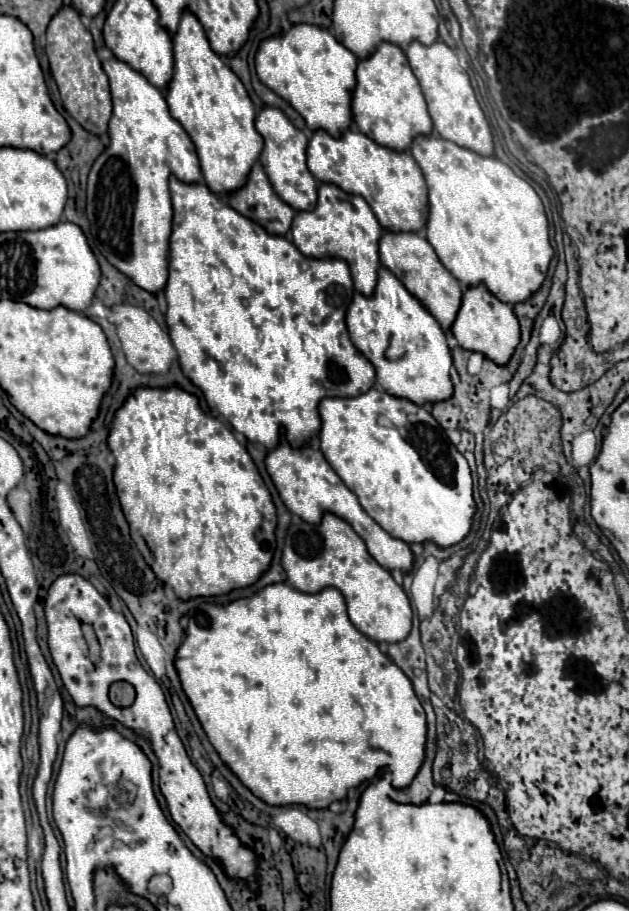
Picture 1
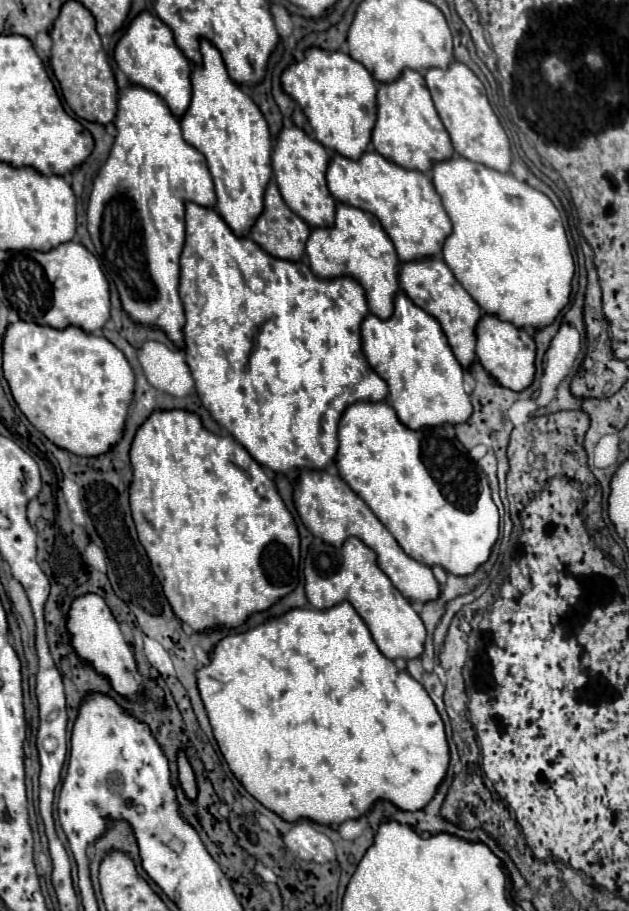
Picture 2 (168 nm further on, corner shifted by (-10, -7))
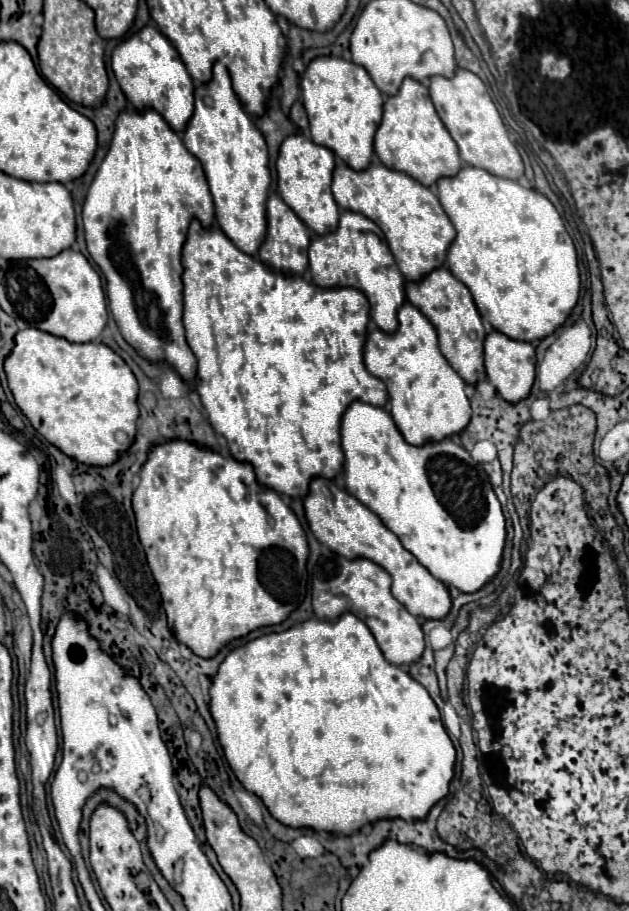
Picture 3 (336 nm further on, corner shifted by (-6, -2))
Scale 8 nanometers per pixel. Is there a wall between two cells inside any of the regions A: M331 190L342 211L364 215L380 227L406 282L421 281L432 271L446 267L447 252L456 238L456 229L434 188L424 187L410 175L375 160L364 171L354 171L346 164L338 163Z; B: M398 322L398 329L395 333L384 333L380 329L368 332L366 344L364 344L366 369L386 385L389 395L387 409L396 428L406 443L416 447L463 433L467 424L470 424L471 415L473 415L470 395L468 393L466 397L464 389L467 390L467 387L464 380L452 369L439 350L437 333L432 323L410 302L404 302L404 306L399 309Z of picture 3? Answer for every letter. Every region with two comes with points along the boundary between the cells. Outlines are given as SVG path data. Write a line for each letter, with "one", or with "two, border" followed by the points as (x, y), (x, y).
A: one
B: one

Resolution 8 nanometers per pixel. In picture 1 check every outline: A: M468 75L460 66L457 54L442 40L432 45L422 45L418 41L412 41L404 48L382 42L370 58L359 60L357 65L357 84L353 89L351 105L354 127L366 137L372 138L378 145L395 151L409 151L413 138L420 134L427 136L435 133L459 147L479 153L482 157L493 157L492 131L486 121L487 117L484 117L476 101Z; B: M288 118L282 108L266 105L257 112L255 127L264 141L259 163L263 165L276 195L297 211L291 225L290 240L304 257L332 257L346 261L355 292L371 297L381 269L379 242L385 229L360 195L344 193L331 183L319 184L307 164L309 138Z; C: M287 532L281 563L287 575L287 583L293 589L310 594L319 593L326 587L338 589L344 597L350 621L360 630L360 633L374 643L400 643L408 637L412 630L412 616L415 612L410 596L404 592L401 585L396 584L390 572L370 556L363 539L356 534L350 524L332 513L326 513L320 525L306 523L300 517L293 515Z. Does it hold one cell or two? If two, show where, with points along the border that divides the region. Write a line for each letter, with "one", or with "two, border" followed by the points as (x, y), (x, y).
A: two, border (404, 48), (407, 63), (420, 87), (434, 132)
B: two, border (319, 184), (315, 206), (312, 209), (297, 211)
C: one

